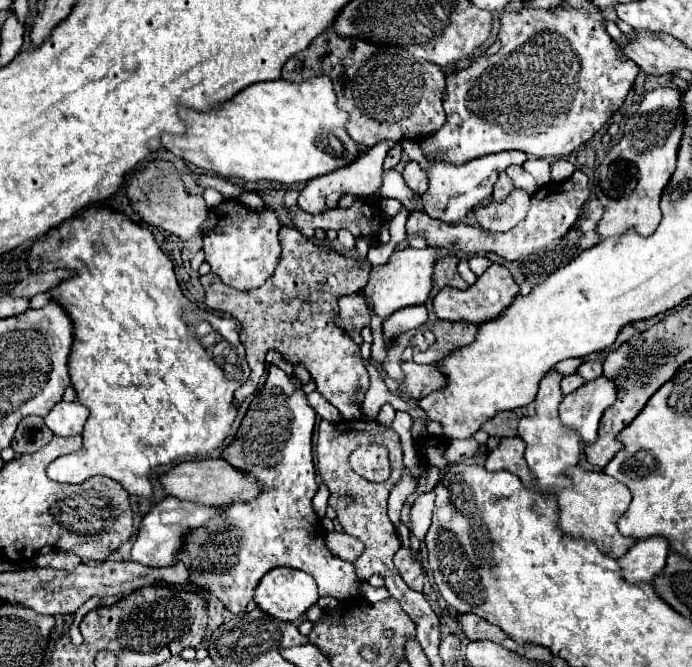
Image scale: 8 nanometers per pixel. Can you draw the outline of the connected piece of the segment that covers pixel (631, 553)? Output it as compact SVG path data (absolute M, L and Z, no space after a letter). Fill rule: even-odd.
M650 538L636 542L618 562L622 568L622 578L628 584L650 582L666 564L668 542L664 538Z

